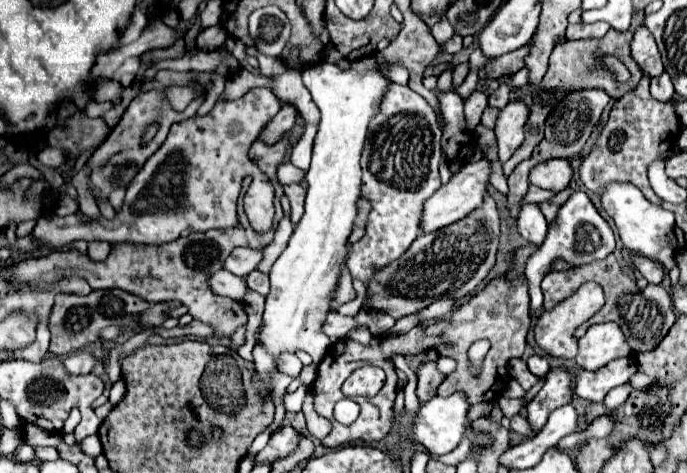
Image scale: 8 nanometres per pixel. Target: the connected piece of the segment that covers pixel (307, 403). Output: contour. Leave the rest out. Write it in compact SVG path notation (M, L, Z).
M307 386L308 396L306 396L306 400L304 400L304 406L302 406L302 412L304 412L304 418L306 418L306 424L308 424L308 432L314 436L314 438L318 438L318 440L324 440L326 436L328 436L328 432L330 432L330 420L326 420L326 418L322 418L322 416L318 416L316 414L316 410L312 408L312 391L311 387Z

